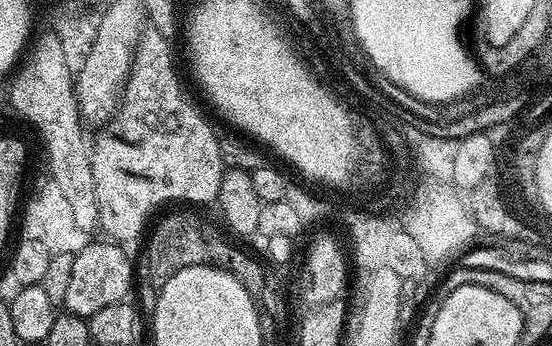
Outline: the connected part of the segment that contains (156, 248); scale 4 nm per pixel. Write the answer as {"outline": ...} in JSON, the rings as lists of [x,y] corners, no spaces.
{"outline":[[[165,215],[161,220],[156,220],[157,228],[148,232],[145,243],[145,283],[152,289],[160,289],[163,284],[168,281],[175,273],[179,273],[179,269],[187,269],[188,267],[218,267],[224,271],[230,271],[235,278],[242,283],[250,295],[253,291],[260,291],[263,283],[267,278],[266,268],[257,268],[242,255],[240,246],[237,243],[228,243],[215,228],[209,223],[204,223],[197,215]]]}

